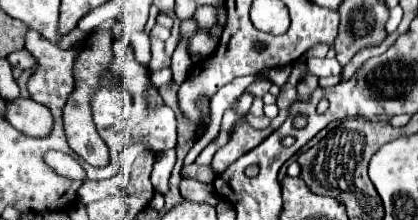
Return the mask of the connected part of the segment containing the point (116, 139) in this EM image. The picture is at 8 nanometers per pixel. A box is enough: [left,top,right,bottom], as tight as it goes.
[80,39,176,179]

